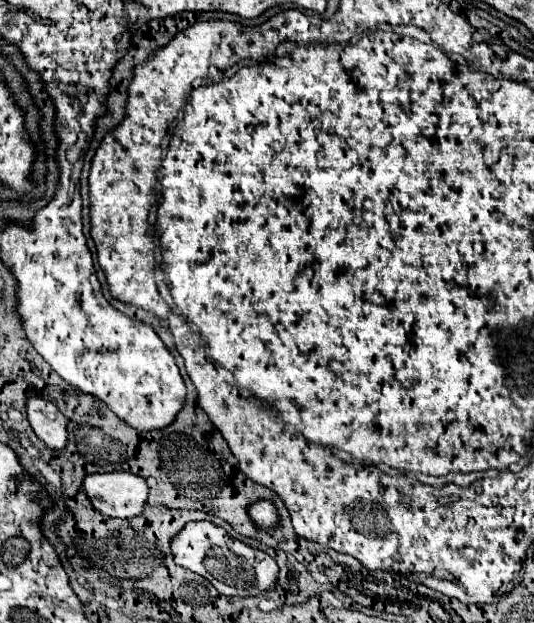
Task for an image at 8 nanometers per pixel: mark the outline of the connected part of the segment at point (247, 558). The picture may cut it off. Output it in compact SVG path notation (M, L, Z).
M191 521L173 539L171 553L177 565L199 573L223 595L259 595L269 591L277 581L277 563L261 549L231 537L223 527L211 521Z

